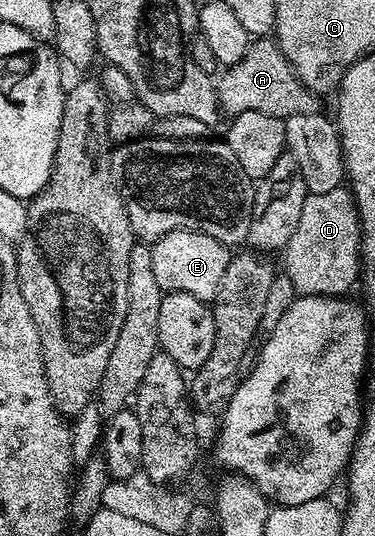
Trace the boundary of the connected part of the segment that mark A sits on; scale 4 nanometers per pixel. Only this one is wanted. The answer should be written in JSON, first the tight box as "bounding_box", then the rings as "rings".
{"bounding_box":[216,37,320,120],"rings":[[[256,37],[251,40],[242,61],[227,68],[224,76],[216,83],[216,100],[220,102],[221,112],[231,117],[242,113],[266,113],[270,117],[285,120],[294,117],[294,113],[314,113],[320,111],[317,92],[310,90],[296,76],[296,70],[286,61],[275,42],[268,37]]]}

